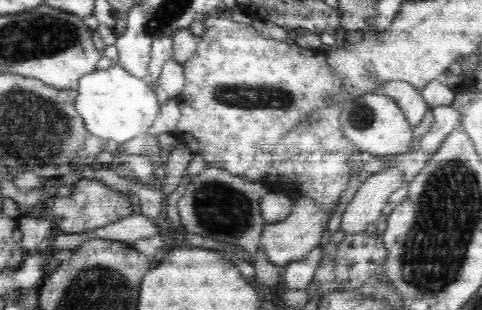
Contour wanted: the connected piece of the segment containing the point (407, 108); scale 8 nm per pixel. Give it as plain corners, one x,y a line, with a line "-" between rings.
386,81
374,93
382,94
394,99
399,108
404,112
406,119
412,127
420,125
429,105
424,102
422,94
412,84
405,81

